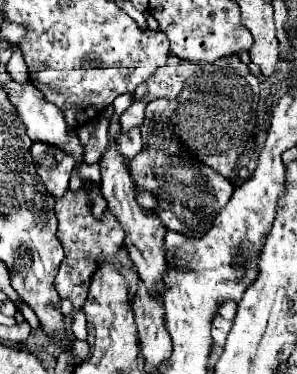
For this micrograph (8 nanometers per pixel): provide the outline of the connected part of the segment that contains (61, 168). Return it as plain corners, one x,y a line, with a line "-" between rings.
34,143
30,151
34,157
36,173
44,181
48,193
52,193
54,197
62,197
68,191
68,179
76,165
76,159
62,149
44,143

